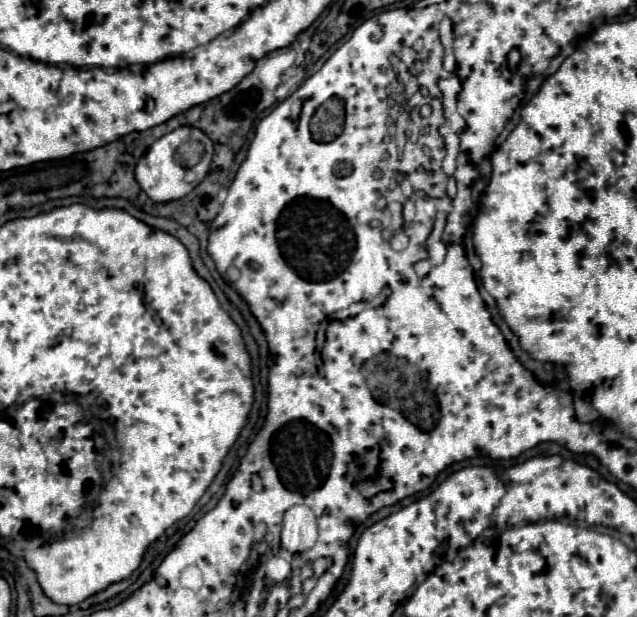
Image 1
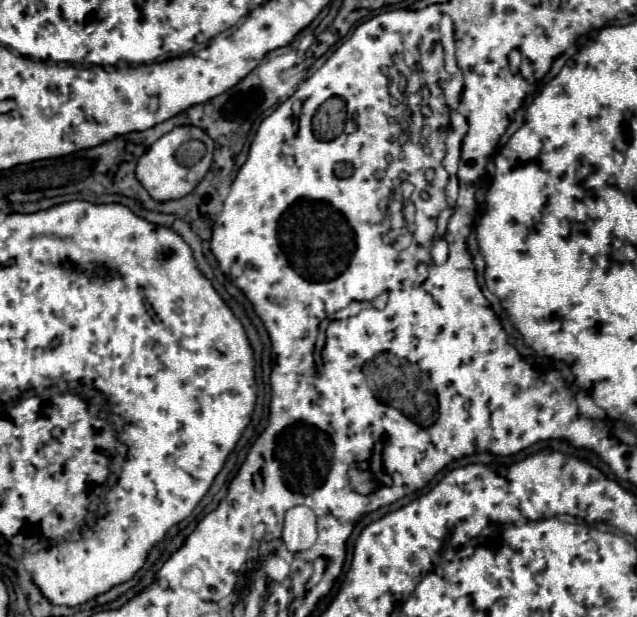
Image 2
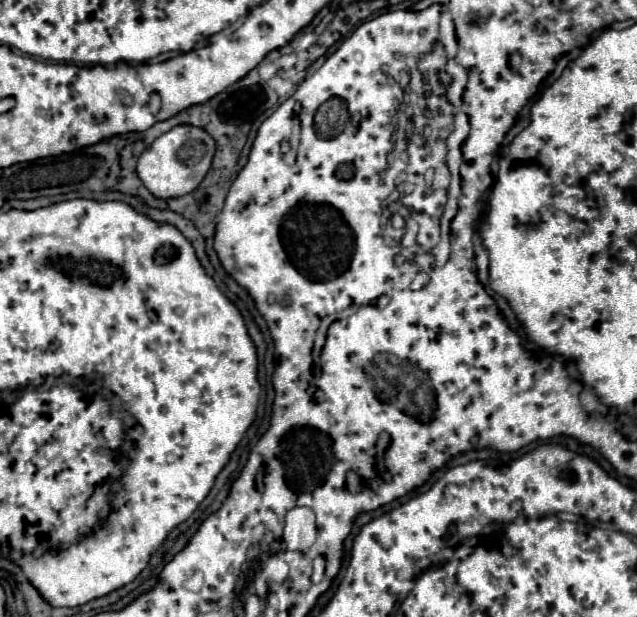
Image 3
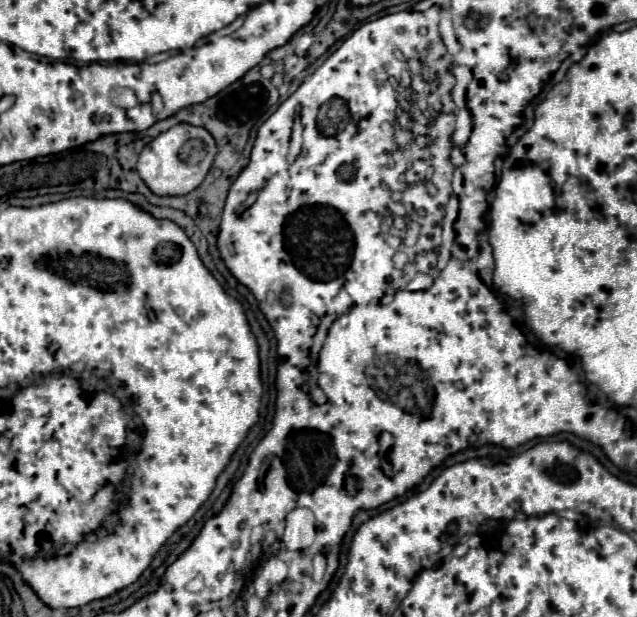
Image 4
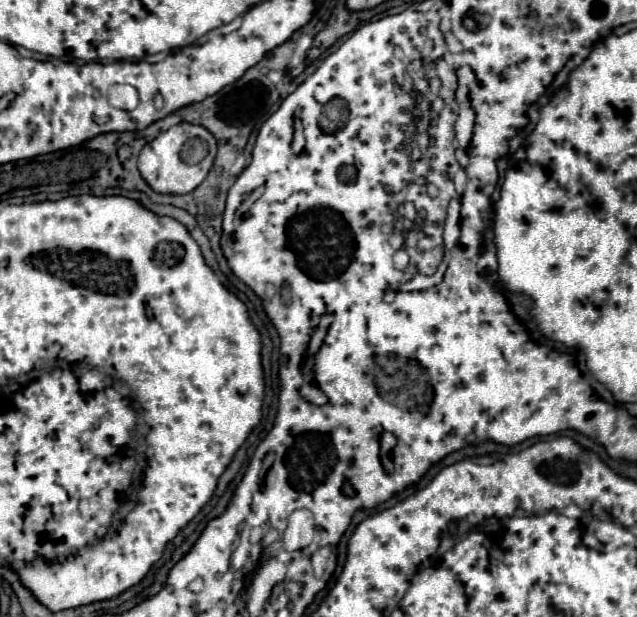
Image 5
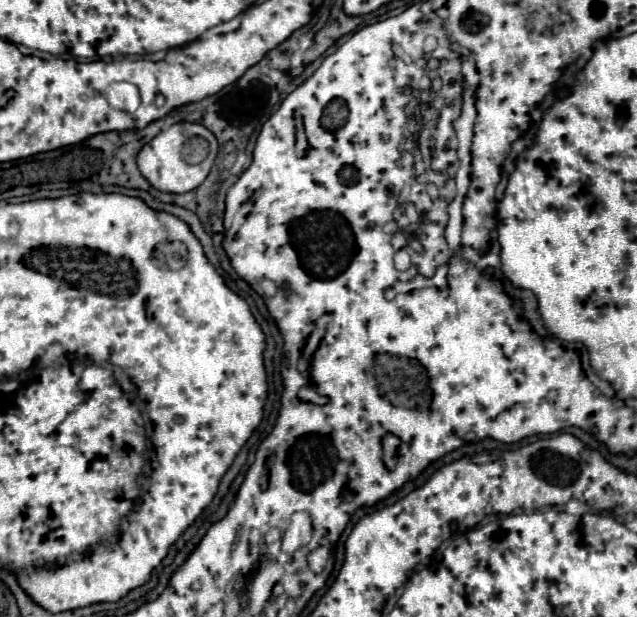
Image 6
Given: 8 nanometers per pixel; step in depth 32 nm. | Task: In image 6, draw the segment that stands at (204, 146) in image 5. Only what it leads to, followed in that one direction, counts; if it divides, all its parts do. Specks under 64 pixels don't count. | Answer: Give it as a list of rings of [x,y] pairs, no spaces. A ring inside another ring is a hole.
[[[178,122],[170,126],[166,132],[160,132],[160,136],[150,140],[138,152],[138,168],[154,188],[162,192],[184,194],[198,188],[206,180],[216,154],[218,154],[218,140],[206,126],[192,122]]]

